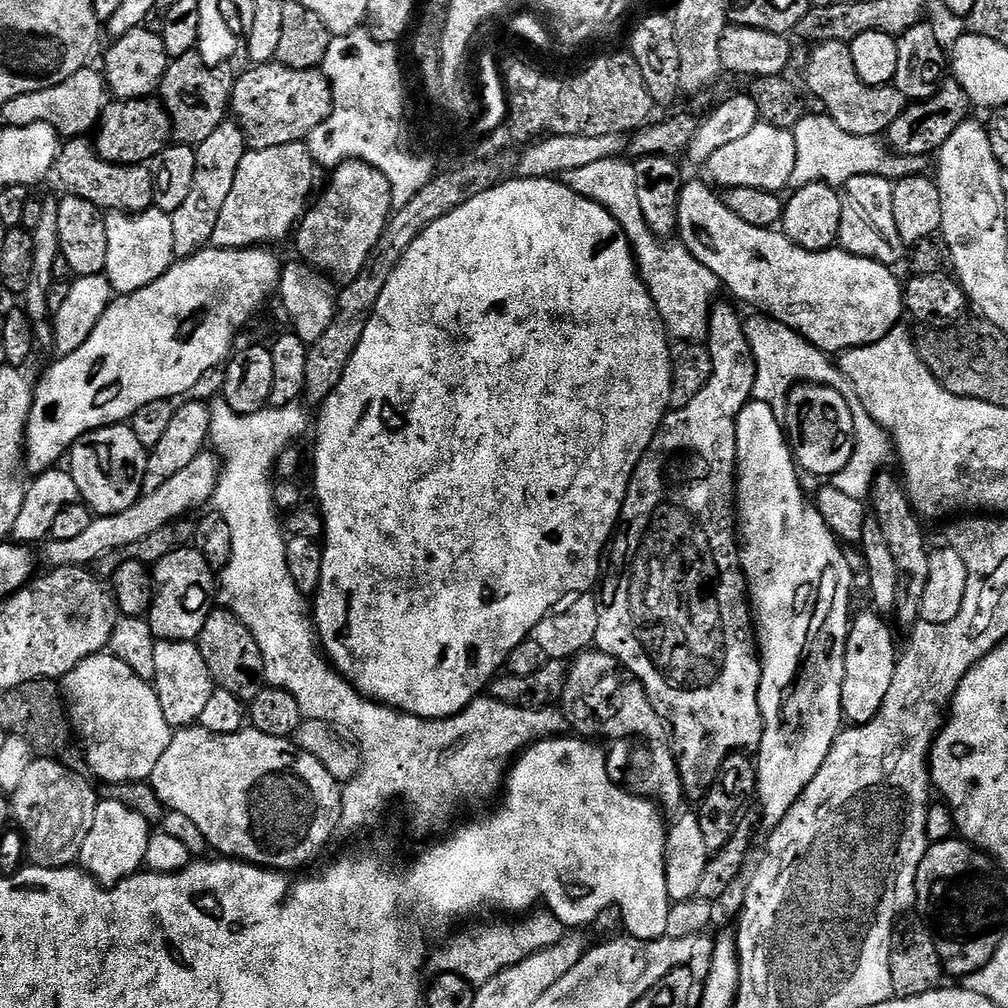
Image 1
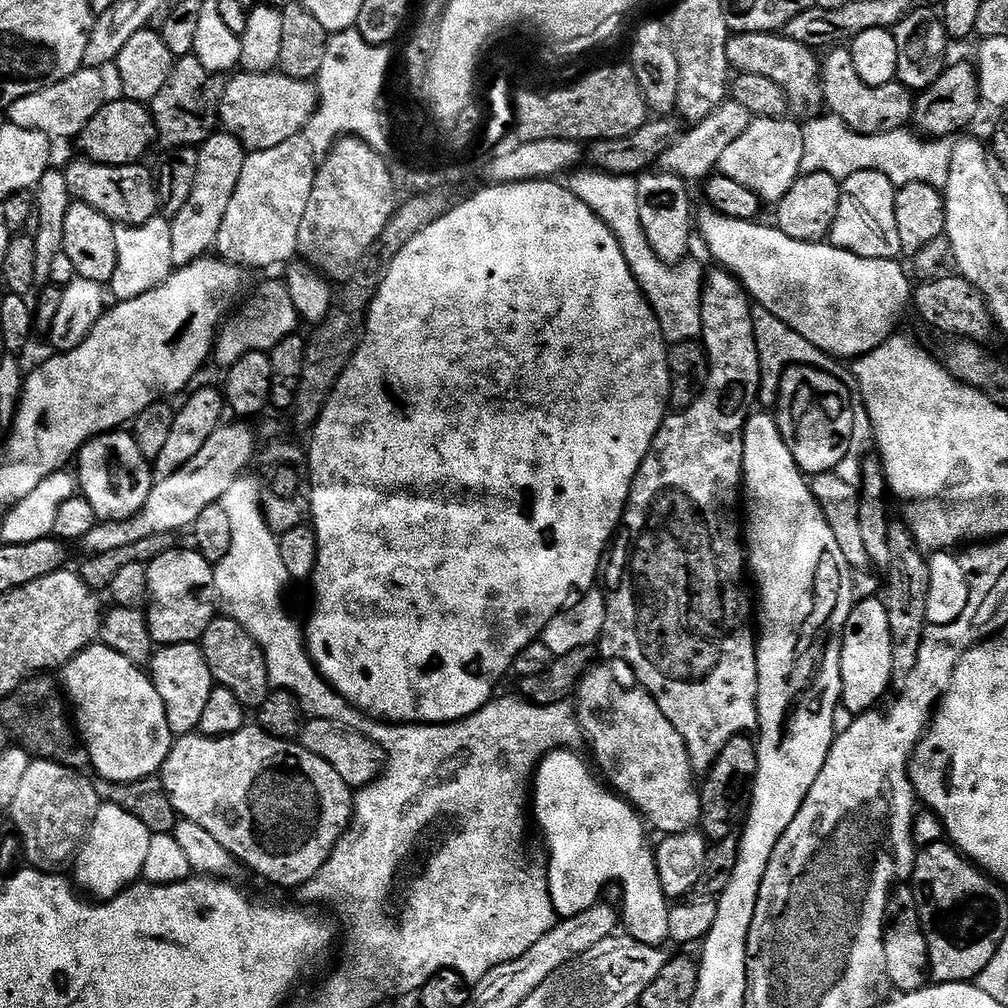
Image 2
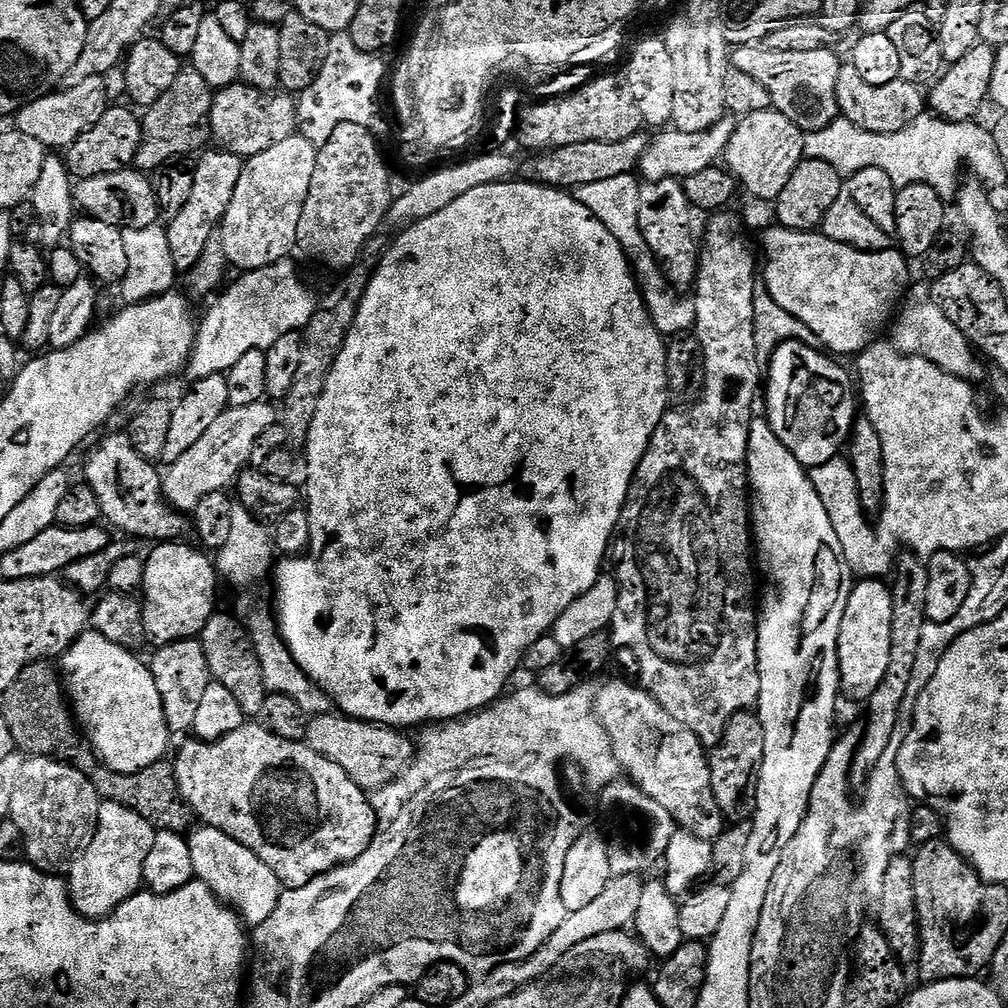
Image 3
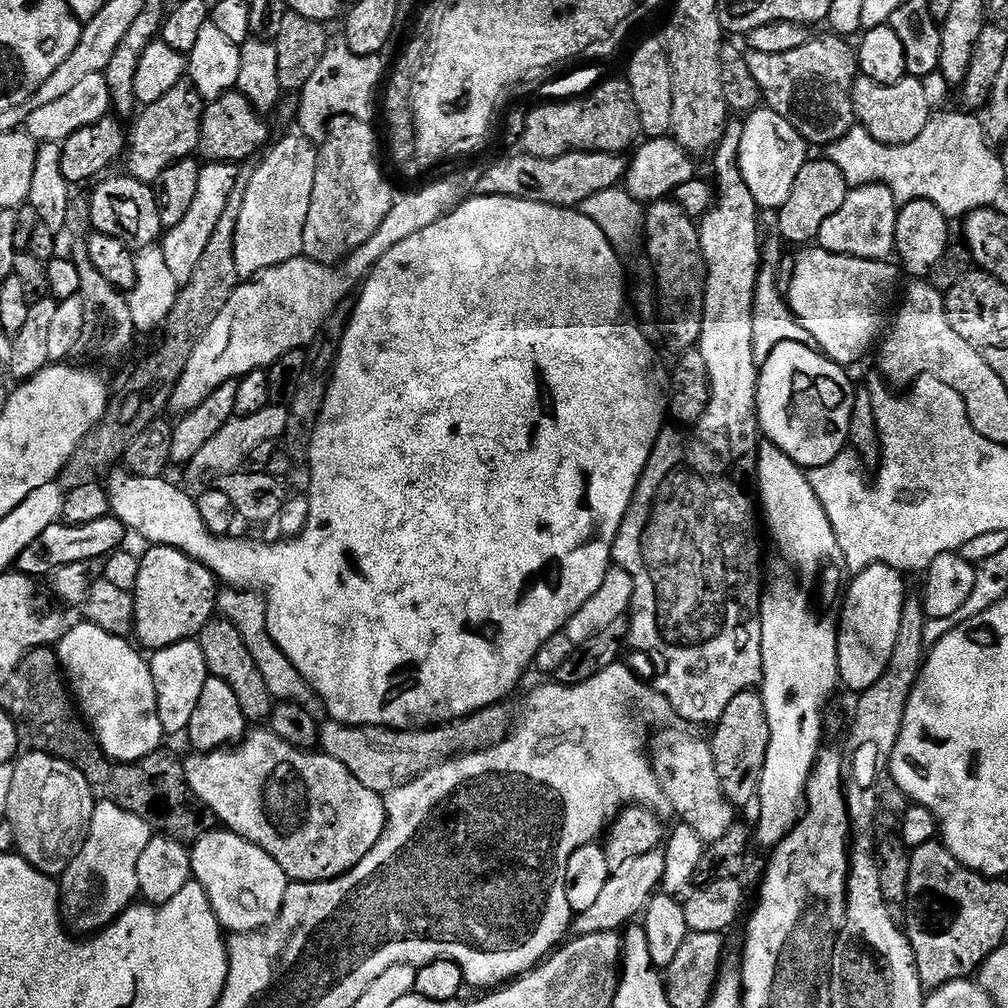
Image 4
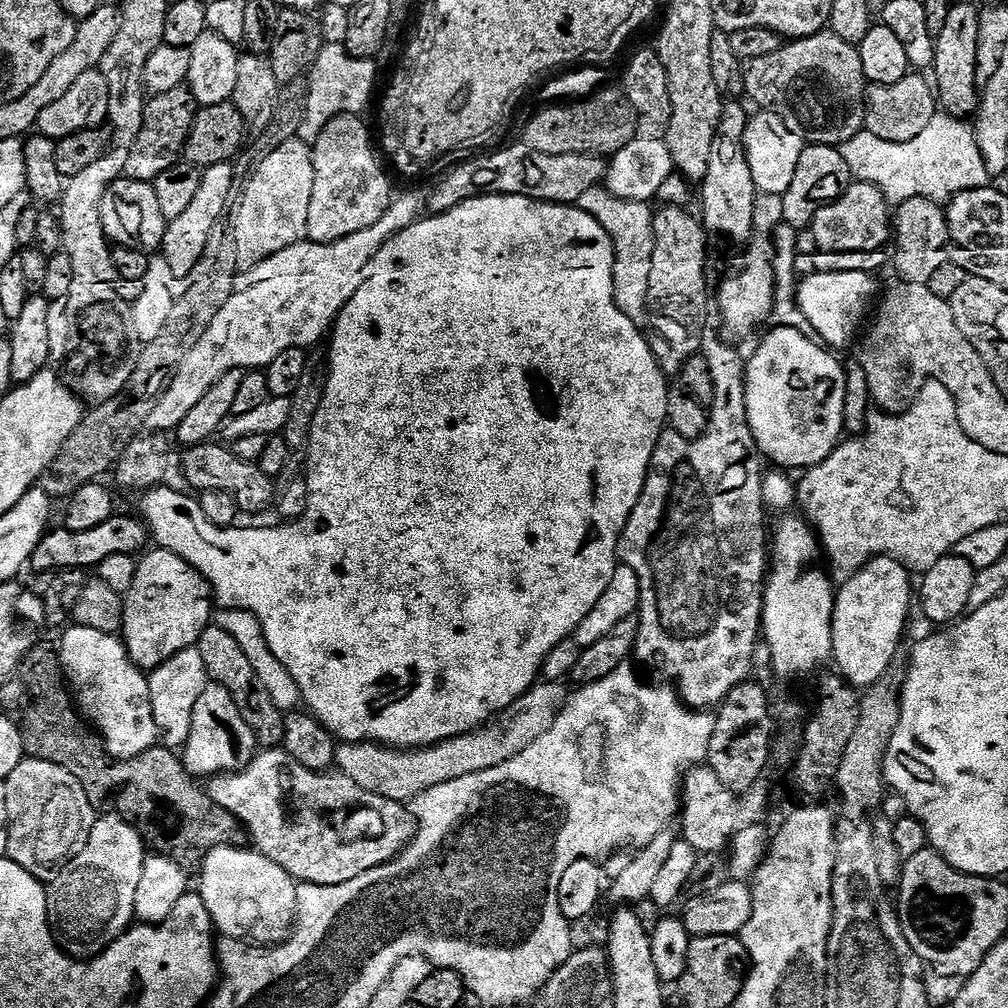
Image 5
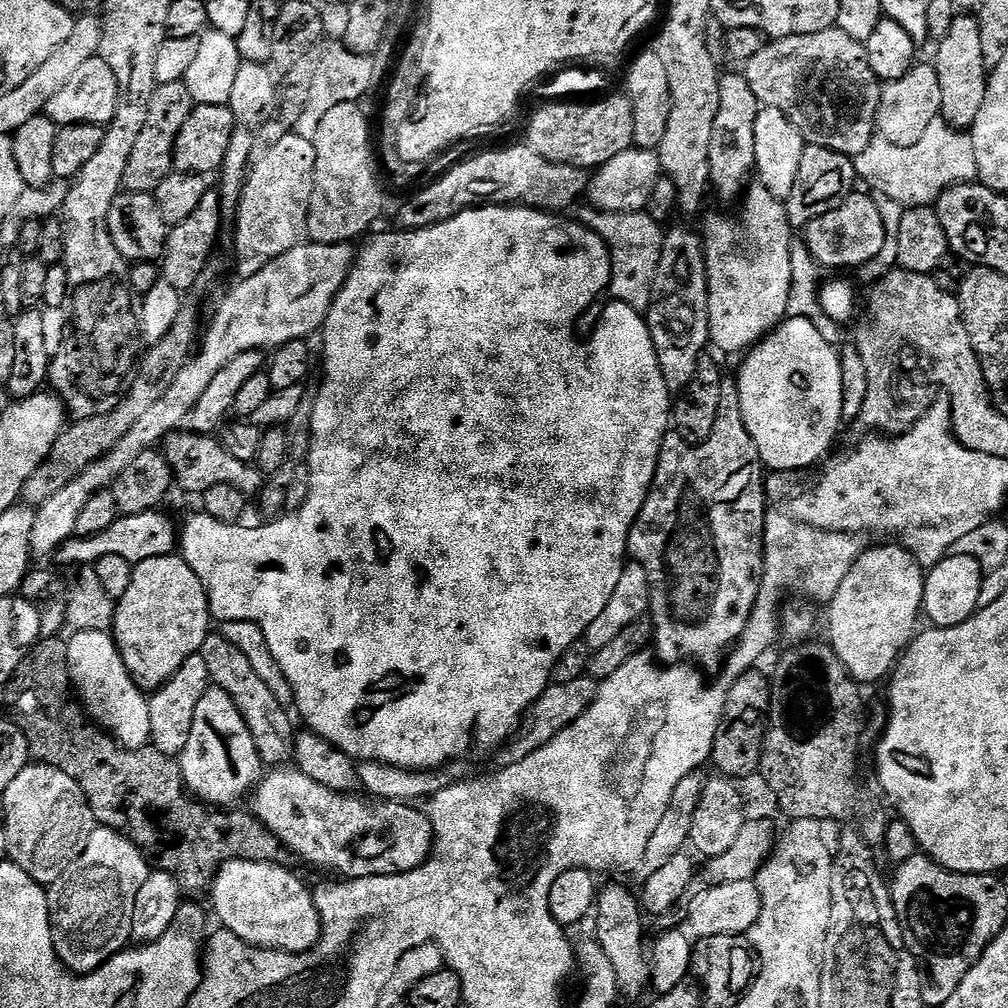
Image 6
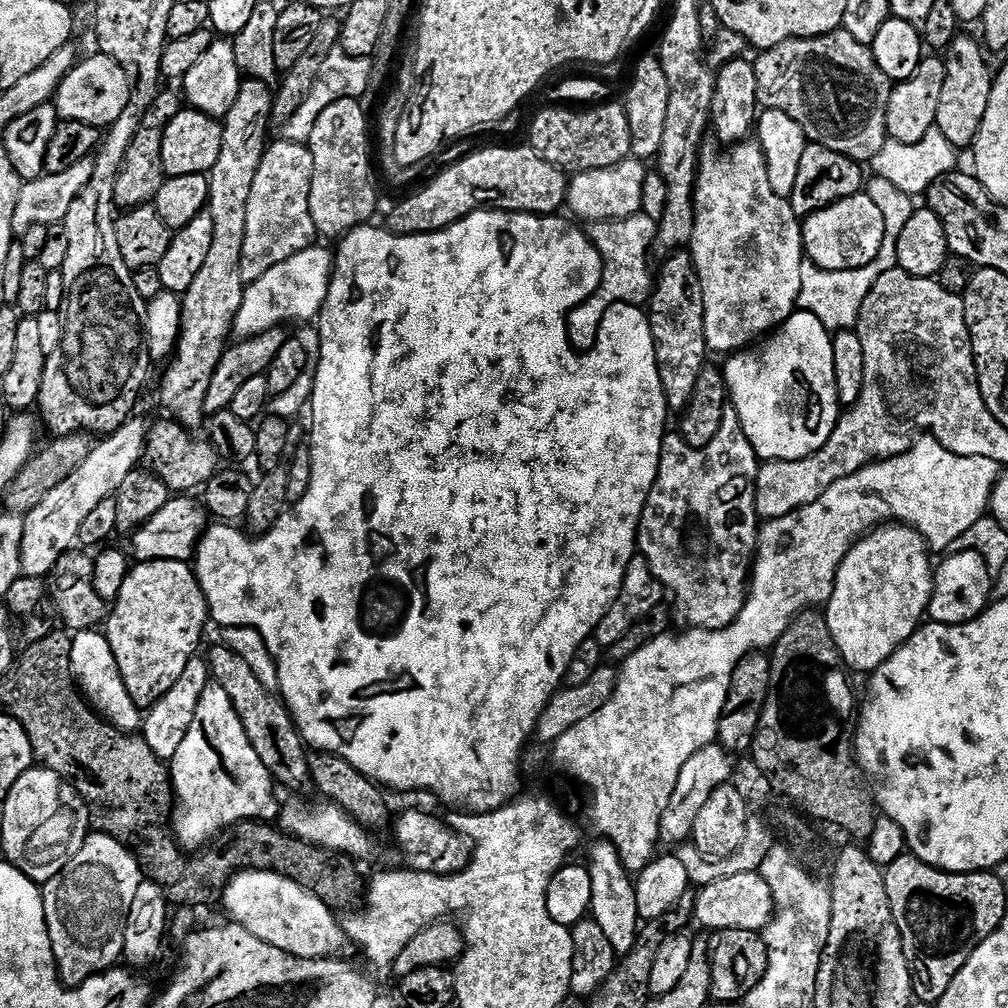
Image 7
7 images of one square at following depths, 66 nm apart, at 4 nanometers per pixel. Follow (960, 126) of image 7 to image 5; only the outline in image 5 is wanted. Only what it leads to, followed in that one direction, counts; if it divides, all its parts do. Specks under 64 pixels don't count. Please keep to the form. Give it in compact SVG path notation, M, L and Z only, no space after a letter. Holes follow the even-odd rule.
M953 3L950 14L946 14L946 26L935 33L936 72L935 87L943 111L951 116L968 118L979 109L981 89L978 87L976 67L978 66L978 22L980 8L972 4Z

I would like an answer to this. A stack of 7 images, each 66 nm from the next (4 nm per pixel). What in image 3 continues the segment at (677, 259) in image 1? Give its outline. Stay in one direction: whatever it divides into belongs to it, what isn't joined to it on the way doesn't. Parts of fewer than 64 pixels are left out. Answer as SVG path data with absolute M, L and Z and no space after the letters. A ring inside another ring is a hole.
M629 174L618 178L606 178L606 182L590 182L586 186L575 189L574 195L610 234L622 246L625 256L634 262L636 283L640 285L644 294L644 304L652 315L654 326L665 338L676 338L681 334L688 334L696 327L696 301L680 300L681 293L664 279L660 270L660 263L652 257L652 252L646 246L646 238L642 238L642 230L638 226L638 202L640 201L641 181L635 175Z

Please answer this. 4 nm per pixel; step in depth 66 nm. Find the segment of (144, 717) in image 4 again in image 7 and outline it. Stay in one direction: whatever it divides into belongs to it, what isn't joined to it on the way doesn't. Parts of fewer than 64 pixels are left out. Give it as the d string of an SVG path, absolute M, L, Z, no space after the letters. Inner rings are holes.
M103 631L77 632L71 637L70 666L84 699L99 715L120 732L136 734L141 731L142 710L134 698L126 694L126 682L122 682L118 662L114 662L114 650L110 650L110 642Z

